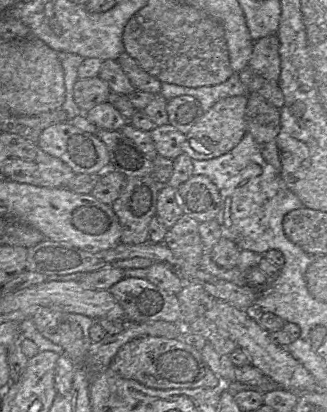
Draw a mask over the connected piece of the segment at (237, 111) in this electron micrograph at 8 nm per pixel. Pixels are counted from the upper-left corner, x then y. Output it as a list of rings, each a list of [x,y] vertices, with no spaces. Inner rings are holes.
[[[247,95],[227,97],[216,102],[204,112],[185,134],[182,152],[192,159],[206,160],[232,150],[246,133],[245,110]]]

